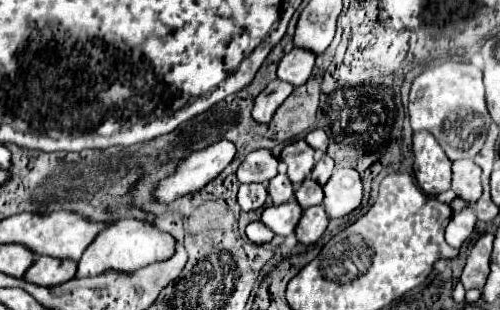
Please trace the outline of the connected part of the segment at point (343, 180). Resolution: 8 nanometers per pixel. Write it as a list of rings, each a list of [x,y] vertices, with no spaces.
[[[353,168],[335,170],[329,182],[323,186],[325,200],[323,206],[331,218],[341,218],[359,208],[363,198],[363,184]]]

